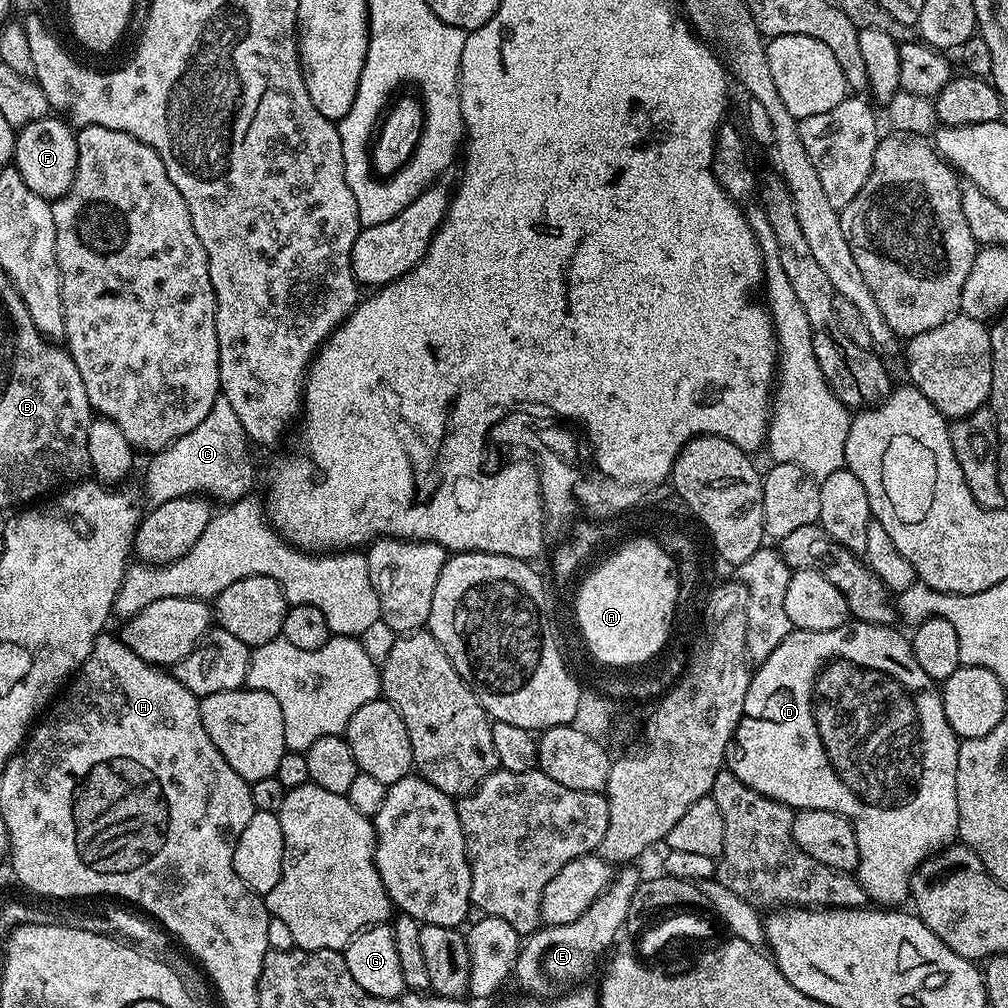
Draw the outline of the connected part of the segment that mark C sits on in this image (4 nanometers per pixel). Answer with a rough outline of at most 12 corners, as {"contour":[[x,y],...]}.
{"contour":[[217,396],[194,430],[149,459],[145,503],[227,505],[256,482],[250,441]]}

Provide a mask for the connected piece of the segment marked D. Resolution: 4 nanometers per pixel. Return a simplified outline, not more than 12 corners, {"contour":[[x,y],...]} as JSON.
{"contour":[[898,628],[793,630],[727,771],[852,823],[900,906],[957,839],[958,750]]}

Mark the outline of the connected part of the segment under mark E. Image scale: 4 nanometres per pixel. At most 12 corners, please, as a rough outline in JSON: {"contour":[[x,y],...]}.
{"contour":[[624,866],[574,922],[520,945],[514,980],[532,998],[579,985],[630,914],[642,873]]}

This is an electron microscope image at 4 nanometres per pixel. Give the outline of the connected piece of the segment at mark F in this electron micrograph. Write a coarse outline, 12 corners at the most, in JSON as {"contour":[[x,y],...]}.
{"contour":[[49,114],[16,133],[14,166],[49,202],[70,190],[76,132]]}

